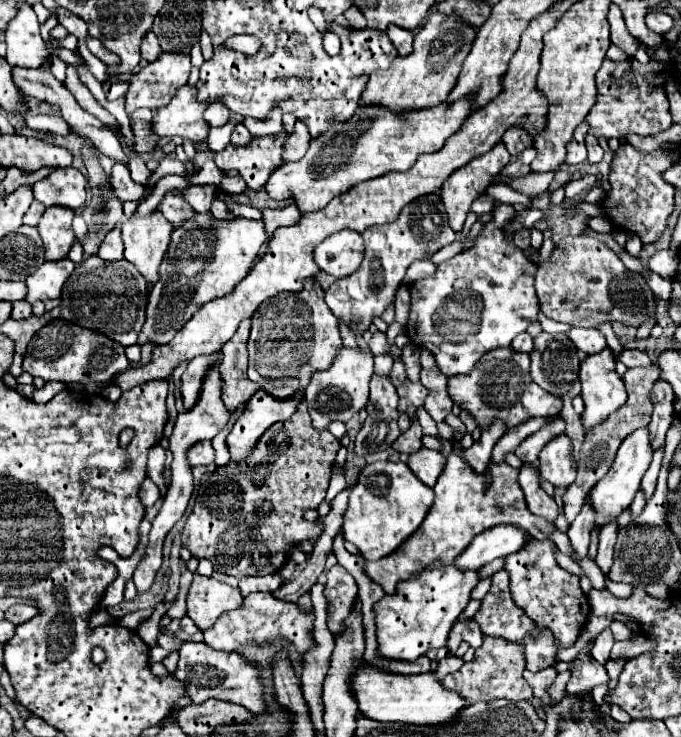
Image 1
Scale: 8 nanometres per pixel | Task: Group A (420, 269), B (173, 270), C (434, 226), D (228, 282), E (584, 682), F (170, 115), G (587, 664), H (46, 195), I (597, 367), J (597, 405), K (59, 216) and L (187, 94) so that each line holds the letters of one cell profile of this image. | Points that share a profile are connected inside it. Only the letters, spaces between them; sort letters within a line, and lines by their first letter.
A
B D
C
E G
F L
H
I J
K

